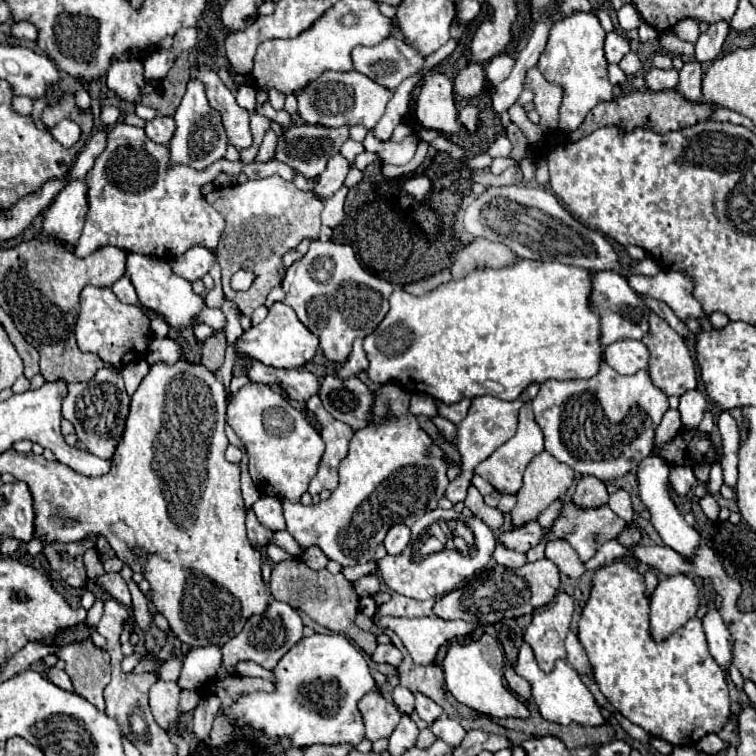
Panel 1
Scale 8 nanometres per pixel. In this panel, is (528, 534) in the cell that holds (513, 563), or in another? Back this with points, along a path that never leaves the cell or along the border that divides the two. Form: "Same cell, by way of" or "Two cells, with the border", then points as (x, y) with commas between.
Two cells, with the border (498, 542), (503, 543), (503, 545), (509, 546), (511, 549), (517, 550), (518, 552), (526, 553)

